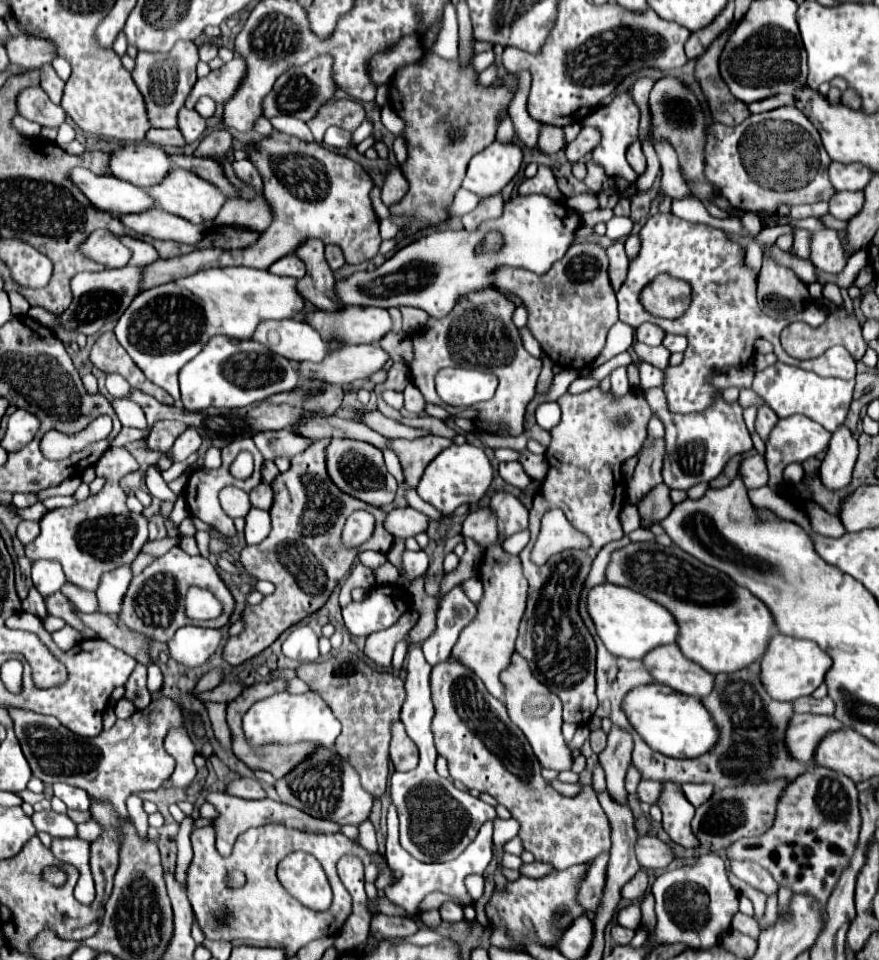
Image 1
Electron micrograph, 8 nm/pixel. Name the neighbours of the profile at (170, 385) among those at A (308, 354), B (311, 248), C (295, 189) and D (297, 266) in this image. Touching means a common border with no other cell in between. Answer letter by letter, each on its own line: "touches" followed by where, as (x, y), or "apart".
A: touches (270, 320)
B: touches (298, 290)
C: touches (202, 270)
D: touches (283, 275)

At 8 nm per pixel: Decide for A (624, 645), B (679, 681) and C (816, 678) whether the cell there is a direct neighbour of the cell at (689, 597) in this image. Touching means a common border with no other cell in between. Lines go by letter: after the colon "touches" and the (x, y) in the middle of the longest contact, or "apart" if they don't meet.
A: touches (653, 600)
B: touches (694, 660)
C: touches (767, 647)

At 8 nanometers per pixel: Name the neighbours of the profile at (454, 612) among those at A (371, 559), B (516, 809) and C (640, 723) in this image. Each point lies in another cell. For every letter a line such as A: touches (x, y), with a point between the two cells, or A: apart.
A: apart
B: touches (442, 660)
C: apart

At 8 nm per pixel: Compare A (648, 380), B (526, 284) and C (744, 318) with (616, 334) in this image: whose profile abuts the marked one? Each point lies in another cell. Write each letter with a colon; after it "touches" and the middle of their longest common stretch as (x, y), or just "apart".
A: apart
B: touches (605, 343)
C: touches (627, 324)

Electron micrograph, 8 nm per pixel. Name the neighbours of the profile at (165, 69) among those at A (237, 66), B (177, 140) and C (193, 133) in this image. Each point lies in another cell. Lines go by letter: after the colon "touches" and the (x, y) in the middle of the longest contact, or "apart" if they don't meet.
A: touches (190, 92)
B: touches (164, 128)
C: touches (177, 116)

